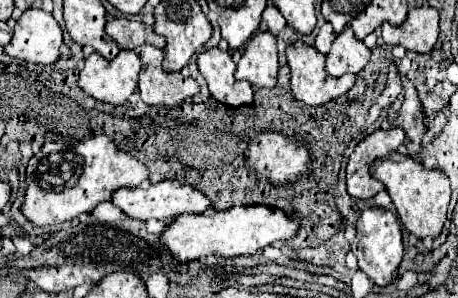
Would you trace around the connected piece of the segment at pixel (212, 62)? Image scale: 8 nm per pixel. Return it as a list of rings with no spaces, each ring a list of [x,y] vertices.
[[[221,49],[203,51],[197,57],[201,75],[205,77],[211,95],[229,107],[243,107],[253,103],[253,87],[247,81],[235,81],[235,63],[229,53]]]

